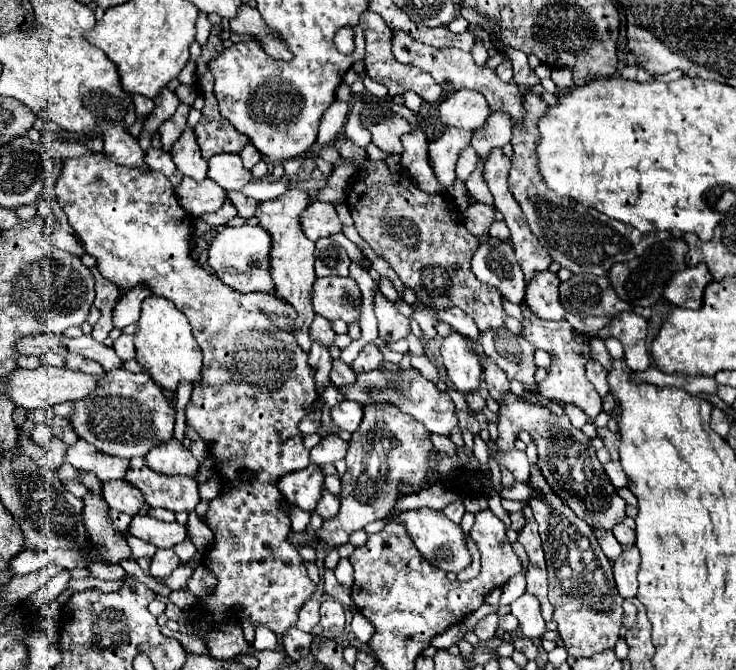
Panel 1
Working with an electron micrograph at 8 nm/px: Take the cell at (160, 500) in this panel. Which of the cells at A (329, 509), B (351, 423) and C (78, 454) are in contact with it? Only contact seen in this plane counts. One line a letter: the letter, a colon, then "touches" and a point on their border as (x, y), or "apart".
A: apart
B: apart
C: touches (127, 469)

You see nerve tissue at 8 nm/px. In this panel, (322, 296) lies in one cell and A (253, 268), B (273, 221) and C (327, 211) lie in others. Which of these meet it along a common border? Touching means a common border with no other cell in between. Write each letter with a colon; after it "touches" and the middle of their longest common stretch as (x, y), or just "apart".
A: apart
B: touches (312, 296)
C: apart

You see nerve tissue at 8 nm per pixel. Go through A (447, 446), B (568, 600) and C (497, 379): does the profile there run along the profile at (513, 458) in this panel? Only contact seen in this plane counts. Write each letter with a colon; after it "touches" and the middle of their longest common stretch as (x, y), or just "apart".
A: apart
B: touches (530, 473)
C: apart

